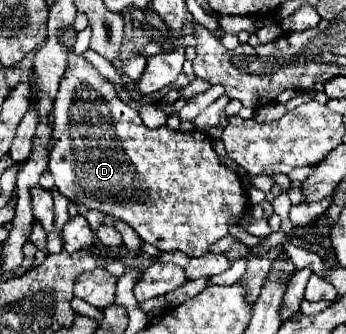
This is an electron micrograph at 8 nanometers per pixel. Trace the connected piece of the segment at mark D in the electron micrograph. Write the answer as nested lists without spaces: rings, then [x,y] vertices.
[[[76,30],[60,34],[60,44],[68,48],[68,68],[54,100],[56,144],[50,154],[48,170],[56,180],[56,188],[68,200],[82,202],[86,208],[124,220],[144,242],[154,244],[160,252],[180,250],[190,258],[206,254],[210,244],[228,234],[228,220],[242,218],[248,206],[248,196],[240,184],[240,176],[220,164],[212,142],[204,132],[174,132],[166,126],[152,130],[144,126],[140,114],[118,98],[116,88],[102,78],[84,56],[74,54],[74,42]]]

